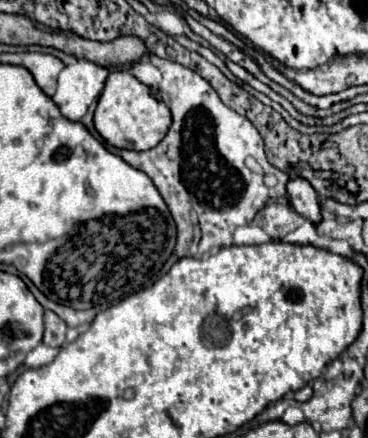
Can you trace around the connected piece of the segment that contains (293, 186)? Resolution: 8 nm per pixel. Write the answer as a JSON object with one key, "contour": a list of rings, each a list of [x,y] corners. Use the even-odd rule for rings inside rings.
{"contour":[[[303,178],[289,180],[287,192],[289,192],[289,204],[293,206],[295,212],[299,212],[313,224],[321,222],[321,206],[317,202],[317,194],[307,180]]]}

